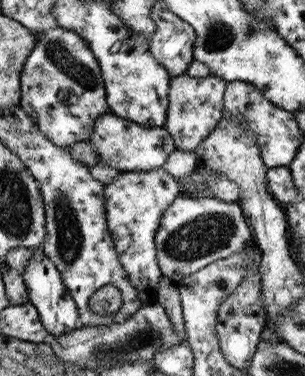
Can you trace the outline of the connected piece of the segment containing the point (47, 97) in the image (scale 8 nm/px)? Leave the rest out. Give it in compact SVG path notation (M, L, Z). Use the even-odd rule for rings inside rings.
M58 27L44 31L41 35L36 33L36 35L35 47L26 57L21 72L19 105L32 113L33 120L38 121L38 125L40 125L41 133L48 136L54 144L69 147L75 142L88 140L93 134L96 120L102 115L110 113L98 59L94 56L88 43L78 33Z

